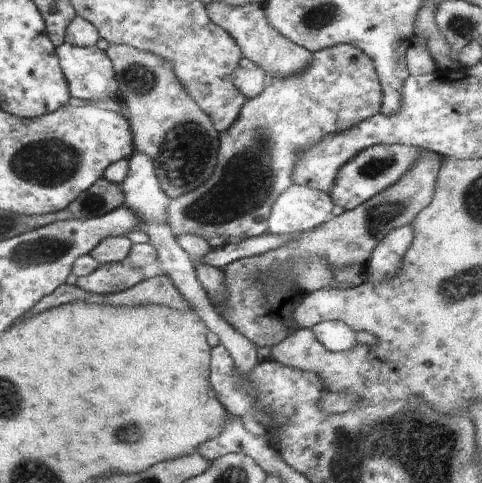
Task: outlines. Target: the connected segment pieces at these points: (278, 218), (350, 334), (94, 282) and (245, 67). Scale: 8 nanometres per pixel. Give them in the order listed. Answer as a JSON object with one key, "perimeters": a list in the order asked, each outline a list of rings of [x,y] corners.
{"perimeters":[[[[304,185],[286,188],[272,204],[267,232],[273,235],[304,233],[326,222],[334,204],[330,194]]],[[[324,320],[312,327],[316,340],[332,352],[348,352],[356,346],[354,331],[342,320]]],[[[123,263],[100,264],[92,274],[78,278],[76,285],[92,294],[116,294],[144,280],[140,267]]],[[[242,59],[236,70],[232,72],[233,83],[236,90],[248,100],[256,98],[264,90],[264,86],[269,80],[269,75],[252,63],[252,60]]]]}

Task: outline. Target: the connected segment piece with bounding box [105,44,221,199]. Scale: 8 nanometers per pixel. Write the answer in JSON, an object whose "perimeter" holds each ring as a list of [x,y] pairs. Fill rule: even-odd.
{"perimeter":[[[110,44],[105,51],[113,64],[120,99],[128,106],[135,151],[148,154],[160,188],[173,199],[202,186],[217,165],[221,134],[176,80],[172,64],[128,45]]]}

